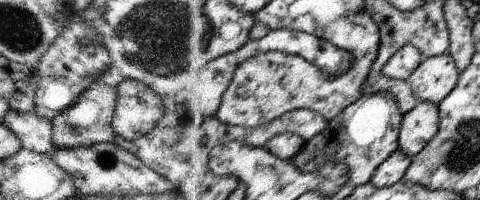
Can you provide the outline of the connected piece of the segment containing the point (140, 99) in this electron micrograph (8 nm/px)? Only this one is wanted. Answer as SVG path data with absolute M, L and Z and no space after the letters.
M130 78L118 85L118 103L115 109L113 129L130 141L154 129L165 111L161 95L143 81Z

